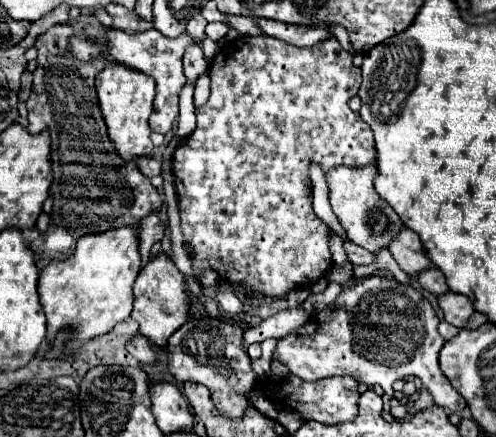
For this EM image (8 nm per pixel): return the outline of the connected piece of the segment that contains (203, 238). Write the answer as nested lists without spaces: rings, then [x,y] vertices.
[[[238,37],[234,41],[228,41],[224,47],[220,47],[218,55],[212,59],[210,65],[210,97],[208,101],[196,109],[198,125],[196,131],[182,139],[172,155],[172,171],[174,171],[174,187],[180,207],[180,227],[184,233],[184,239],[192,245],[194,257],[192,267],[196,271],[196,277],[202,269],[214,269],[220,275],[220,283],[242,283],[252,291],[260,291],[264,295],[280,297],[284,293],[290,293],[298,287],[308,287],[316,279],[324,277],[328,269],[332,267],[332,255],[328,251],[328,225],[320,221],[312,209],[312,195],[308,191],[308,167],[312,161],[316,161],[322,171],[326,173],[332,169],[332,165],[376,165],[376,149],[374,149],[374,137],[372,129],[364,125],[358,113],[354,113],[348,107],[350,97],[354,97],[360,89],[360,67],[352,63],[352,53],[344,51],[336,37],[332,41],[322,41],[322,45],[314,47],[294,47],[290,43],[284,43],[280,39],[272,37]]]

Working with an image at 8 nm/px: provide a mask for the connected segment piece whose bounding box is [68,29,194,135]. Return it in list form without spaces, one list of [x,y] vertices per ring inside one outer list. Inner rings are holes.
[[[108,29],[104,33],[104,39],[106,39],[106,45],[94,41],[92,37],[88,37],[88,33],[78,31],[68,39],[68,45],[72,49],[72,55],[78,61],[92,61],[102,55],[106,61],[114,61],[132,71],[150,75],[156,81],[156,97],[154,97],[154,111],[150,115],[150,127],[152,127],[152,131],[166,135],[178,117],[178,93],[180,93],[182,85],[186,83],[186,77],[182,73],[182,55],[184,55],[184,49],[194,43],[192,37],[188,37],[188,33],[182,33],[180,37],[170,39],[170,37],[164,37],[156,29],[150,29],[144,33],[128,33],[128,31]]]

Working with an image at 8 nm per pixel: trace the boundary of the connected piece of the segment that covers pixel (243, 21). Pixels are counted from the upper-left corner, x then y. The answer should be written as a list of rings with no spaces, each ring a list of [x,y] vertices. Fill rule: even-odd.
[[[228,15],[228,19],[230,19],[230,27],[240,31],[240,35],[264,35],[260,31],[256,19],[252,19],[252,17],[232,17],[232,15]]]

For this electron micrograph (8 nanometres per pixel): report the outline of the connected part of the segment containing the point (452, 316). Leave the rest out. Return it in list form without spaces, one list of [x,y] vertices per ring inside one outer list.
[[[452,291],[444,293],[444,295],[438,295],[438,305],[440,309],[444,311],[444,321],[448,321],[450,325],[462,329],[468,321],[468,317],[474,313],[474,307],[470,303],[468,297],[462,297],[462,295],[456,295]]]

